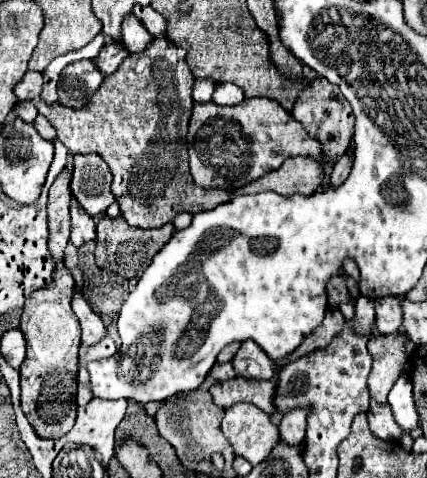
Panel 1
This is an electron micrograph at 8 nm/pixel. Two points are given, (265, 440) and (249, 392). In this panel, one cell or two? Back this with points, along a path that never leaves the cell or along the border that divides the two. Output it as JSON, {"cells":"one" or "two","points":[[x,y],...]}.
{"cells":"two","points":[[224,410],[237,403],[252,403],[252,405],[256,405],[273,418]]}

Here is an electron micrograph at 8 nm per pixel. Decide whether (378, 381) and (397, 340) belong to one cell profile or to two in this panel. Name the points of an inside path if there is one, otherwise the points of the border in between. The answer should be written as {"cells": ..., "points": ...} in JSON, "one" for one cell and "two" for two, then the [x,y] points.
{"cells":"one","points":[[395,357]]}

